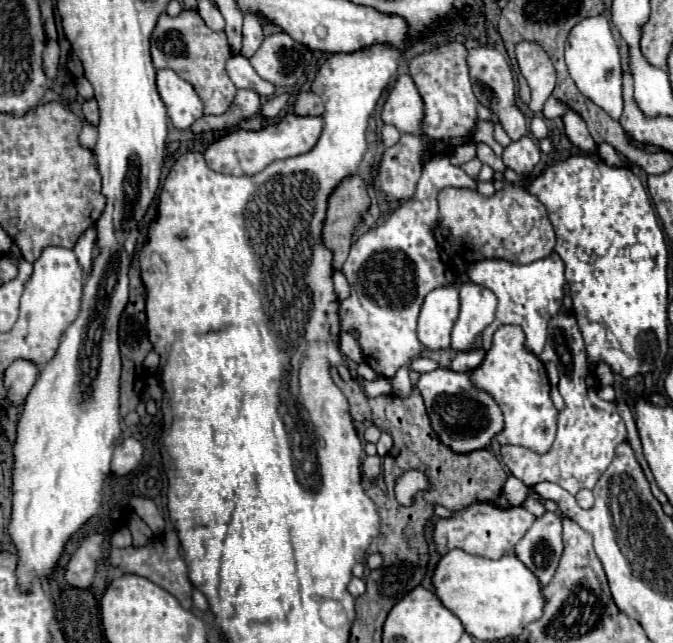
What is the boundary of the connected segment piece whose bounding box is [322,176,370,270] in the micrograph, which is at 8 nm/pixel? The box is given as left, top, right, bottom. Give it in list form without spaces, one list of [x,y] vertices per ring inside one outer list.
[[[358,176],[346,178],[332,192],[328,200],[328,218],[324,224],[322,240],[334,252],[334,270],[342,270],[352,244],[352,230],[368,206],[370,198],[366,194],[364,180]]]

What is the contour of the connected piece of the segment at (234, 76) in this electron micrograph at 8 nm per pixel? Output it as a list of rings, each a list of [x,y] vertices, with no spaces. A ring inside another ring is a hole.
[[[242,54],[232,56],[232,58],[228,60],[226,70],[228,70],[228,76],[230,76],[230,80],[234,82],[234,86],[240,88],[240,90],[254,90],[254,92],[260,94],[262,98],[270,98],[270,96],[274,96],[274,92],[276,92],[276,86],[274,86],[272,82],[260,78],[260,76],[256,74],[256,70],[252,68],[250,60],[244,58]]]

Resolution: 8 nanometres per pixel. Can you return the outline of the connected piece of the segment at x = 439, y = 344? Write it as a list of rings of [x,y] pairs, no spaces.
[[[458,286],[432,290],[418,318],[418,340],[428,350],[450,348],[450,332],[456,324],[456,314],[460,312]]]

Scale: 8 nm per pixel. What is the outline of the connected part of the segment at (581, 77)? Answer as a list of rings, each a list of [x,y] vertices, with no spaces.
[[[604,14],[586,18],[572,28],[566,42],[566,64],[578,90],[618,120],[622,114],[622,66],[618,46],[610,34],[609,21]]]

